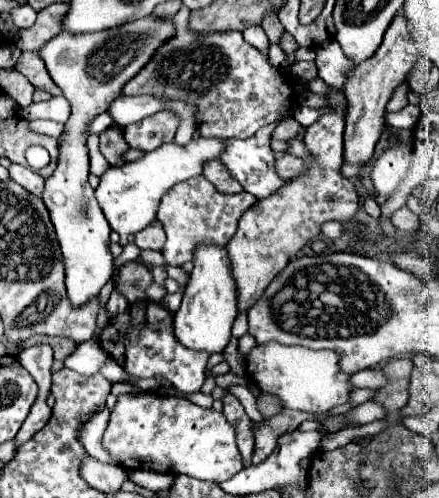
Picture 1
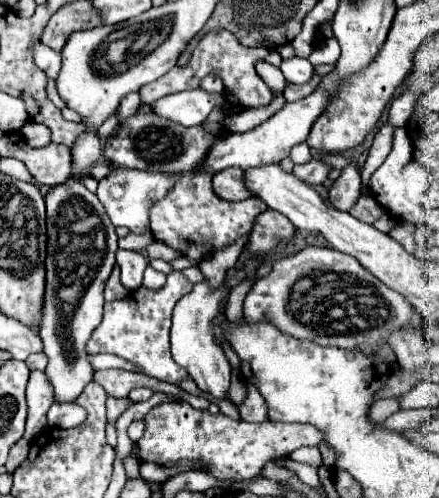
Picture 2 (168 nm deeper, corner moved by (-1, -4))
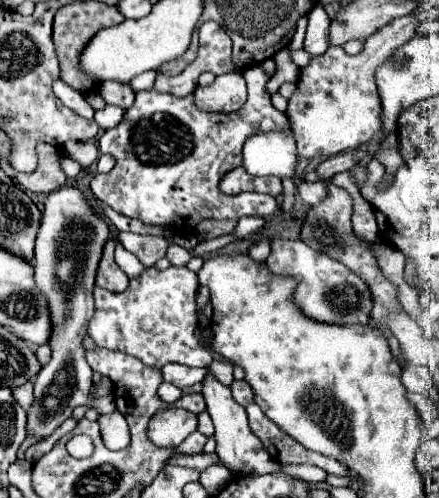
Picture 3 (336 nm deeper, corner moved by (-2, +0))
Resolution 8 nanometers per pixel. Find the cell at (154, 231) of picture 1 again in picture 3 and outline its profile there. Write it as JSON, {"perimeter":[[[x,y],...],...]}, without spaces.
{"perimeter":[[[172,242],[168,246],[168,250],[166,250],[166,258],[170,260],[172,266],[186,266],[186,262],[192,258],[192,254],[186,248],[182,248],[182,246],[178,246],[178,244]]]}

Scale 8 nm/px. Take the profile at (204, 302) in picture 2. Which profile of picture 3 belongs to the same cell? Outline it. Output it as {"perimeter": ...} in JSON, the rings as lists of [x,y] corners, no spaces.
{"perimeter":[[[206,368],[206,376],[202,380],[202,394],[206,398],[206,408],[212,416],[214,422],[214,436],[216,436],[216,452],[220,456],[220,460],[232,468],[234,472],[246,474],[246,476],[260,476],[260,474],[270,474],[270,472],[283,471],[284,473],[306,482],[324,482],[326,481],[326,472],[313,465],[285,465],[282,466],[278,462],[274,462],[270,458],[270,454],[262,448],[262,442],[254,436],[254,432],[250,432],[248,420],[246,420],[246,410],[232,398],[232,390],[230,386],[222,384],[210,368]]]}

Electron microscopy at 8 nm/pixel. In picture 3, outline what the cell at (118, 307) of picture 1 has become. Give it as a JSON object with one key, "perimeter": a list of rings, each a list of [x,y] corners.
{"perimeter":[[[108,240],[106,248],[104,248],[104,254],[102,254],[102,264],[98,266],[96,286],[108,288],[110,292],[122,292],[122,290],[128,288],[130,278],[114,262],[114,248],[116,248],[116,242]]]}

